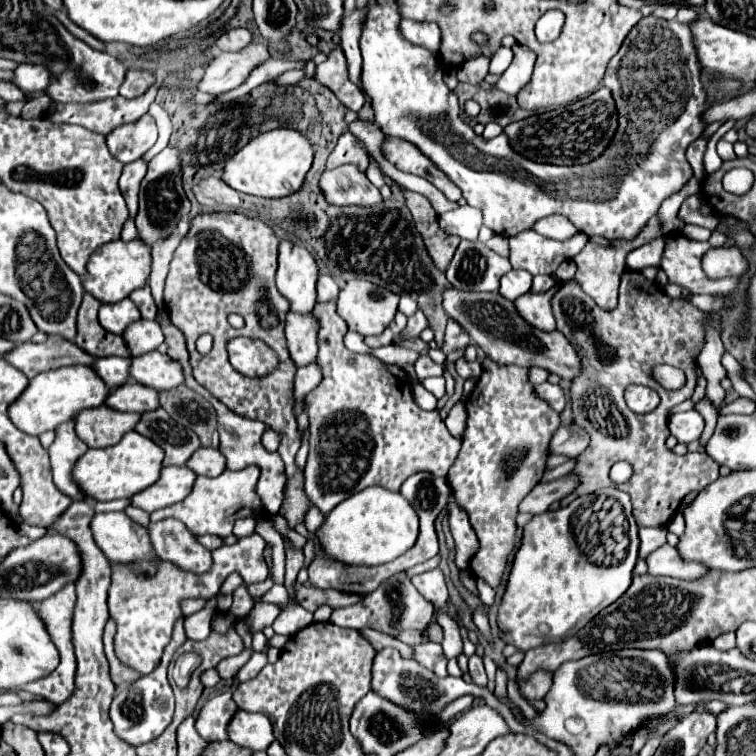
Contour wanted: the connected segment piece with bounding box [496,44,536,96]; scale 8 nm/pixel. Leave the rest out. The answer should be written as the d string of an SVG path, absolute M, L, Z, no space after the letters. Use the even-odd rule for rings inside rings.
M514 44L512 52L514 52L514 60L508 66L508 70L500 76L500 80L496 82L496 88L500 88L502 92L510 96L516 96L520 88L526 86L532 76L536 54L528 46L522 46L522 44Z

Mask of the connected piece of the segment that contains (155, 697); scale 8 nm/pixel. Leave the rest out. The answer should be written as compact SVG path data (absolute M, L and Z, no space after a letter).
M178 618L178 622L174 624L172 640L170 640L170 644L164 650L160 666L152 674L148 674L148 676L124 686L112 700L110 720L114 724L114 732L124 742L130 742L130 746L140 746L140 744L146 744L146 742L158 738L166 730L166 726L172 722L172 716L174 716L174 694L172 694L172 688L170 688L170 684L166 680L166 668L168 668L176 648L186 642L186 632L184 632L182 622L184 622L184 618Z

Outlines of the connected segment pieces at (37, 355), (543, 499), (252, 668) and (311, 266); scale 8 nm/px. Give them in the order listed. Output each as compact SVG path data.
M48 338L42 344L24 342L18 344L12 352L2 356L12 366L22 370L30 380L36 374L56 370L70 364L92 364L94 356L86 354L74 342L66 342L66 338Z
M564 476L560 480L548 482L548 484L538 484L532 488L532 492L520 502L520 512L528 512L528 514L542 514L548 510L548 506L560 498L564 498L566 494L570 494L574 490L574 486L578 486L578 480L572 476Z
M254 652L252 658L246 662L246 666L242 666L242 670L238 672L238 680L240 682L246 682L246 680L254 678L266 664L268 664L266 652Z
M282 240L278 246L276 286L282 296L290 300L292 312L312 312L316 304L316 280L318 264L314 256L306 248Z

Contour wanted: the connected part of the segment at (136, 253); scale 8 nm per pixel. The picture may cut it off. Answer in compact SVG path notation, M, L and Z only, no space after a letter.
M134 238L130 242L114 240L114 242L100 246L88 262L88 276L82 282L84 290L90 292L94 298L98 298L104 304L114 304L114 302L124 300L130 292L146 284L150 276L150 264L152 264L150 250L152 248L146 246L140 238Z

